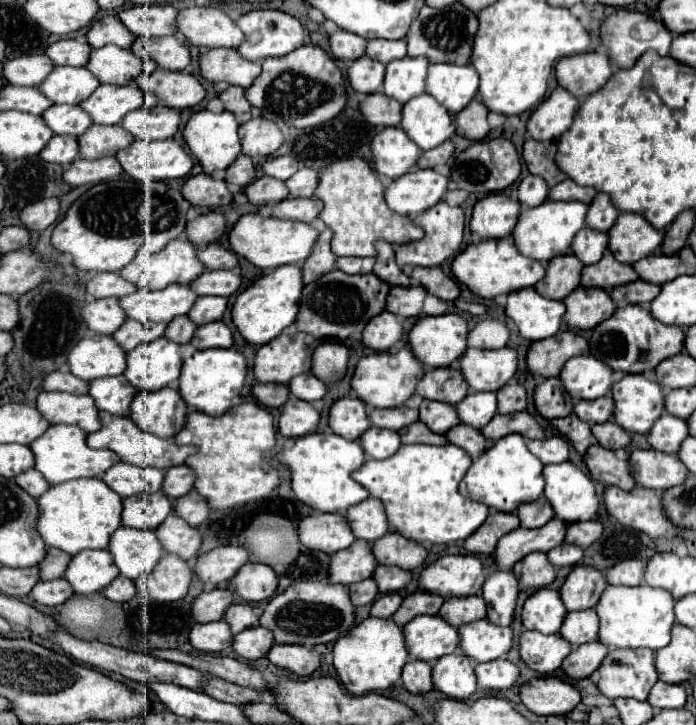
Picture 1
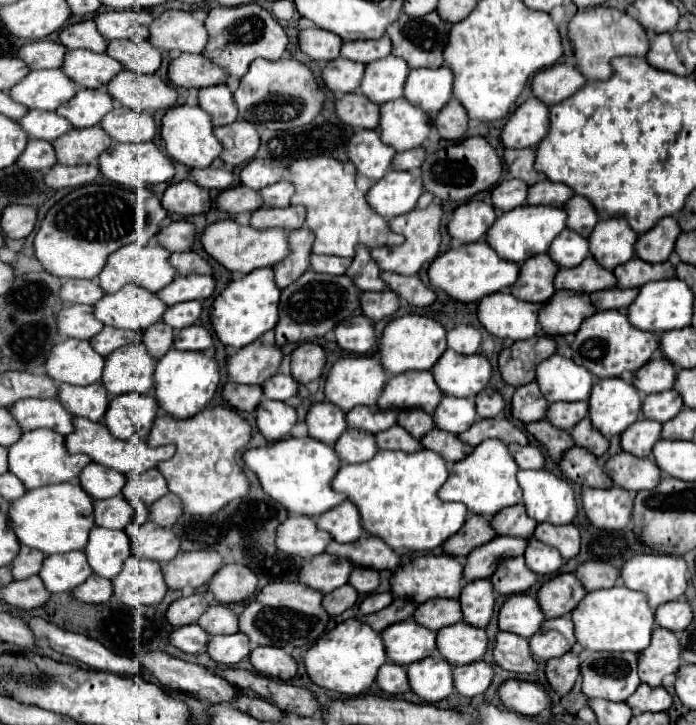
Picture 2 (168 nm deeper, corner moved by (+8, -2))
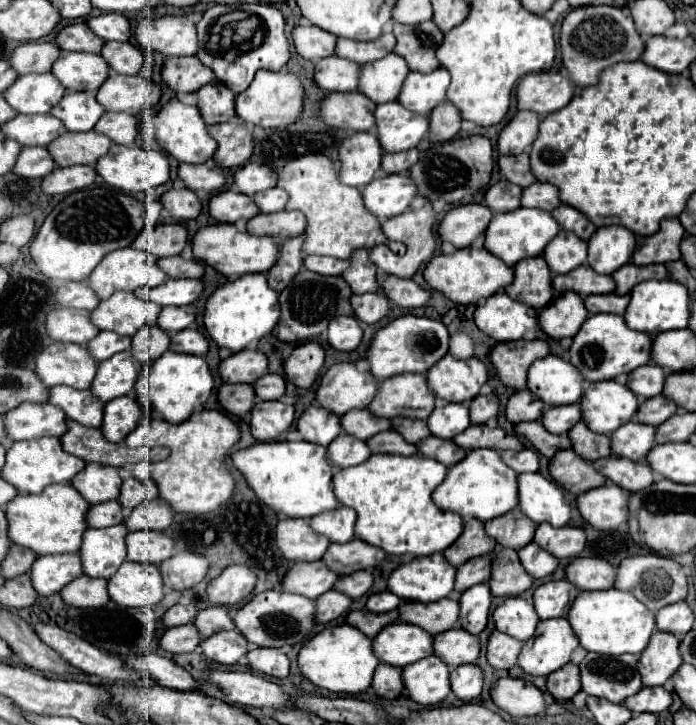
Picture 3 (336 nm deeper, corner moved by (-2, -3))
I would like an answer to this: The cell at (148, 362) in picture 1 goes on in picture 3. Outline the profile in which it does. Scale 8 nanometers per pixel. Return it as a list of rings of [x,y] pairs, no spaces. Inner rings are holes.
[[[121,351],[99,363],[99,371],[91,383],[91,391],[103,401],[129,395],[141,375],[143,365],[131,357],[131,351]]]

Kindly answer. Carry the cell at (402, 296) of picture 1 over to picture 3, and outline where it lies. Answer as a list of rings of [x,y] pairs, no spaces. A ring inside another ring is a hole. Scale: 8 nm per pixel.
[[[383,293],[353,295],[351,305],[353,305],[355,317],[359,317],[363,323],[377,323],[389,311],[389,299]]]

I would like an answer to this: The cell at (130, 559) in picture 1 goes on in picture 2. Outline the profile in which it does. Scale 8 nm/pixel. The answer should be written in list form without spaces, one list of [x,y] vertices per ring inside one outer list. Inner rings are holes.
[[[95,526],[89,532],[85,556],[91,570],[97,576],[111,580],[121,570],[121,564],[131,556],[129,536],[123,530],[109,530]]]

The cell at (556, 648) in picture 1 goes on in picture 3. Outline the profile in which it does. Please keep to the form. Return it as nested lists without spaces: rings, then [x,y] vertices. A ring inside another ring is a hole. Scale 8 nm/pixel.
[[[493,631],[487,645],[487,659],[495,669],[511,669],[517,665],[521,647],[523,641],[517,641],[501,631]]]

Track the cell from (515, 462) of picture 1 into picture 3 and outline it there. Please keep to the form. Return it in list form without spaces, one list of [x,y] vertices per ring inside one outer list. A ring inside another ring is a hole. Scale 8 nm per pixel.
[[[475,449],[463,461],[455,463],[449,471],[445,481],[435,489],[433,501],[445,511],[455,511],[463,519],[475,517],[479,521],[495,519],[511,509],[517,507],[517,473],[503,465],[499,451],[495,449]]]

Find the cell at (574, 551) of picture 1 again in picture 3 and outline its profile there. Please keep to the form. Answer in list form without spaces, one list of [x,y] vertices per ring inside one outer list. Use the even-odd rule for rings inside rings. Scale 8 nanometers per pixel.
[[[535,543],[525,545],[519,551],[519,559],[521,559],[525,571],[531,573],[531,577],[535,577],[535,579],[551,575],[557,569],[557,565],[559,565],[559,559],[557,557],[553,557],[551,553],[547,553],[545,549],[541,549]]]

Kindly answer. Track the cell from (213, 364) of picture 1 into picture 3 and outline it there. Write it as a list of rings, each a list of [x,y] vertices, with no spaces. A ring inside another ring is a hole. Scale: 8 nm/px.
[[[169,351],[149,365],[149,371],[145,373],[145,377],[137,381],[135,391],[139,401],[151,411],[159,411],[165,421],[183,423],[187,421],[187,417],[191,417],[191,413],[197,407],[203,407],[207,403],[207,399],[213,393],[213,385],[215,385],[213,375],[203,357]]]

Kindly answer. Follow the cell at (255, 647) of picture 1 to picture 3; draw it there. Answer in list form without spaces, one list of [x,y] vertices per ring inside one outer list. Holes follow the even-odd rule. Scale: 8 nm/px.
[[[235,629],[235,631],[221,631],[211,635],[209,639],[201,641],[201,651],[209,659],[221,665],[235,665],[243,661],[249,651],[249,641]]]

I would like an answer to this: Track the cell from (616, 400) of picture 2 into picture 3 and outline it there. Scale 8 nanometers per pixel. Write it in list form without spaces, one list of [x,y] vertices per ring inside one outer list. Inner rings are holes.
[[[599,381],[591,383],[581,399],[583,421],[595,433],[611,435],[615,429],[633,419],[639,409],[637,395],[625,383]]]

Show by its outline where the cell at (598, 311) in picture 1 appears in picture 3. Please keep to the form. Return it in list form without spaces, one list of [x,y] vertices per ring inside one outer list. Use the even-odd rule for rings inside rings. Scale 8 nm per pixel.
[[[563,293],[539,313],[539,325],[551,339],[563,339],[575,337],[587,317],[589,313],[583,309],[583,299],[577,293]]]

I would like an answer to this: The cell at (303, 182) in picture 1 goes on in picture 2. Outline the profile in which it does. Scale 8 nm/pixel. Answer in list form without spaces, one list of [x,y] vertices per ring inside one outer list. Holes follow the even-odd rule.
[[[281,180],[277,184],[261,188],[259,194],[263,198],[265,208],[283,208],[283,206],[289,206],[289,200],[293,196],[293,184],[289,184],[287,180]]]

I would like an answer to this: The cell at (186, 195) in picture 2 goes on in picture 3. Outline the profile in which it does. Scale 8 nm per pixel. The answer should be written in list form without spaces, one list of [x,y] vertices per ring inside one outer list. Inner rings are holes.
[[[171,189],[161,197],[161,203],[167,211],[171,211],[171,215],[177,215],[177,219],[181,221],[195,219],[203,211],[201,199],[191,189]]]

